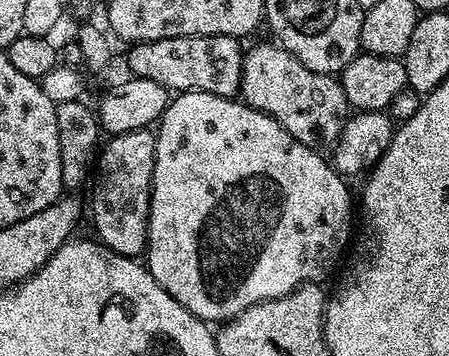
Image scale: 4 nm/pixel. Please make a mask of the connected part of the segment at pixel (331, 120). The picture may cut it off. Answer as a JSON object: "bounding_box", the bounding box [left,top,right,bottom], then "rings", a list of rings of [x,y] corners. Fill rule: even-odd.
{"bounding_box":[240,42,351,149],"rings":[[[276,42],[257,43],[245,51],[240,98],[248,107],[267,113],[295,141],[314,149],[325,149],[337,142],[346,120],[351,115],[347,97],[343,93],[340,78],[315,73],[301,61],[291,57],[287,49]]]}

